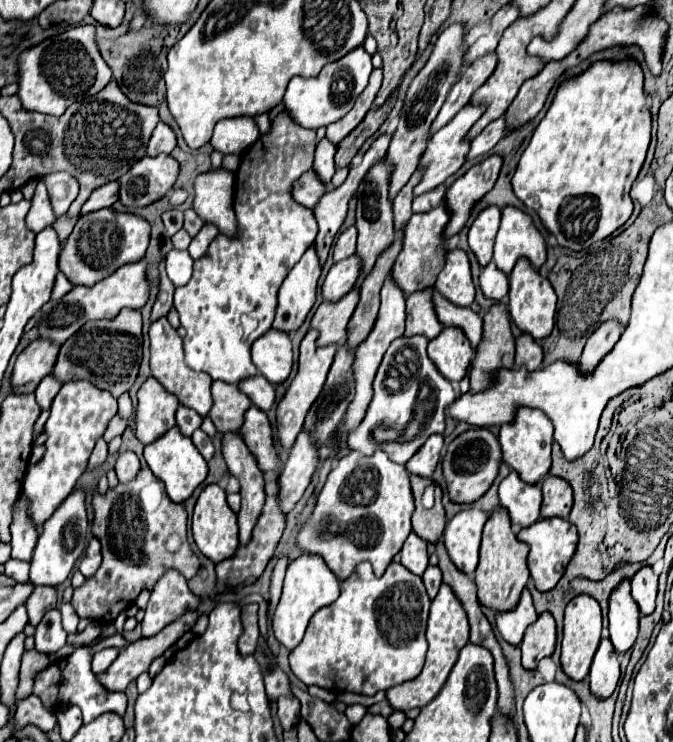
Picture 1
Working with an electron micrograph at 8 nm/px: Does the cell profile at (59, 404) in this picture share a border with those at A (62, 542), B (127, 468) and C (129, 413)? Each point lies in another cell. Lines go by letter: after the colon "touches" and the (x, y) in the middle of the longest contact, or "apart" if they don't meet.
A: touches (57, 507)
B: apart
C: touches (117, 405)

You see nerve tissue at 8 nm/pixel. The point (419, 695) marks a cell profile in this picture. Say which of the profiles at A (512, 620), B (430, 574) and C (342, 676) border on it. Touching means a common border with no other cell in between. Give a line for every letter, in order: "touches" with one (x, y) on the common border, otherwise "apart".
A: apart
B: touches (437, 591)
C: touches (426, 652)

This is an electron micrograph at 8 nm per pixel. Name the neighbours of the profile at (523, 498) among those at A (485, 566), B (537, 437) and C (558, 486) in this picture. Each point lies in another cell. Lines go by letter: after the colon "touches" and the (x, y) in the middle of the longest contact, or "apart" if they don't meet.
A: touches (509, 516)
B: touches (523, 479)
C: touches (541, 501)

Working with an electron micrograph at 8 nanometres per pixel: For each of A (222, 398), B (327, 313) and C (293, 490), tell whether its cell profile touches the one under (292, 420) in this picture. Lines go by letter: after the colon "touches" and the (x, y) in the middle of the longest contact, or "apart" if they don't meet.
A: apart
B: touches (316, 338)
C: touches (295, 440)

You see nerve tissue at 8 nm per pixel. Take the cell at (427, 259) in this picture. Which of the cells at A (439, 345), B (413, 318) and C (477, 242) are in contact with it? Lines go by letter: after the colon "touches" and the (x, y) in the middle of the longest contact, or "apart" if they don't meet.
A: apart
B: touches (419, 290)
C: apart

